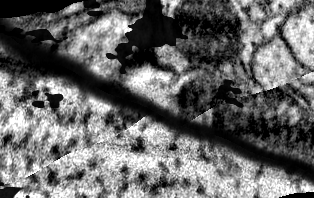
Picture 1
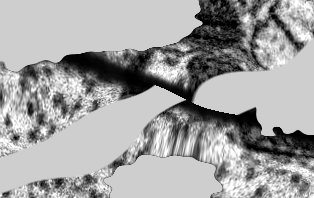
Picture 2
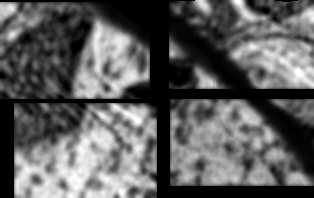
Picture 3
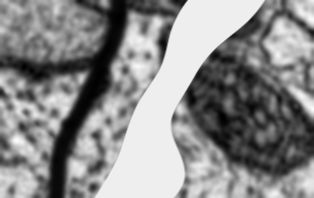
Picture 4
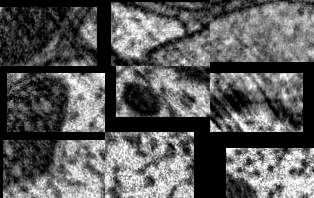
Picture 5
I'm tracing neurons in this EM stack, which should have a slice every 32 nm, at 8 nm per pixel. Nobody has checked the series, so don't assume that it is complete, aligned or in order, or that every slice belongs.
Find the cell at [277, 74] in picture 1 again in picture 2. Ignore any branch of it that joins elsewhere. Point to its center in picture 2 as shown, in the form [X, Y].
[274, 51]

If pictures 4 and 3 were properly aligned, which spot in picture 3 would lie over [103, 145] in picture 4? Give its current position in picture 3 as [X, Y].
[143, 153]

